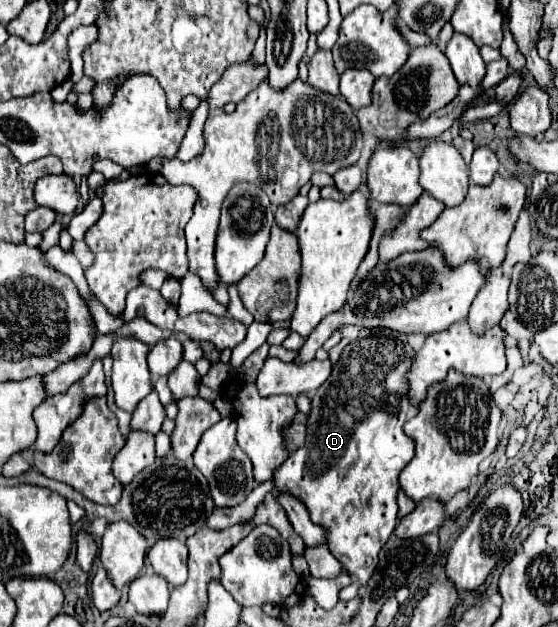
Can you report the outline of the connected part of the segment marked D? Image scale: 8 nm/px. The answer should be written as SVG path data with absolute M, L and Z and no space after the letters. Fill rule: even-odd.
M372 328L350 342L332 368L328 380L312 398L306 444L274 472L272 492L296 496L306 506L312 522L328 528L330 552L342 562L344 568L348 568L354 580L358 578L360 584L368 584L372 578L378 564L378 552L398 524L398 474L414 456L412 438L404 436L402 430L410 410L406 380L408 368L412 368L412 356L404 354L404 346L394 346L394 336L390 330ZM386 344L390 344L390 352L384 348Z

